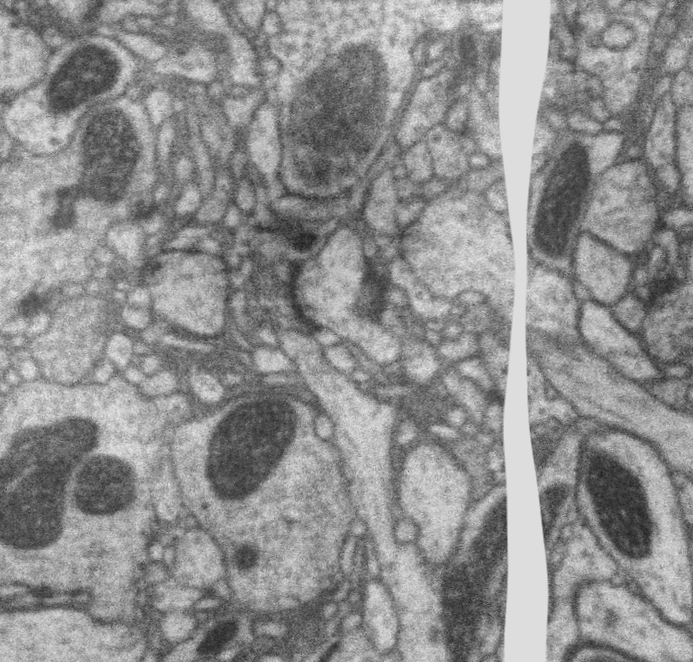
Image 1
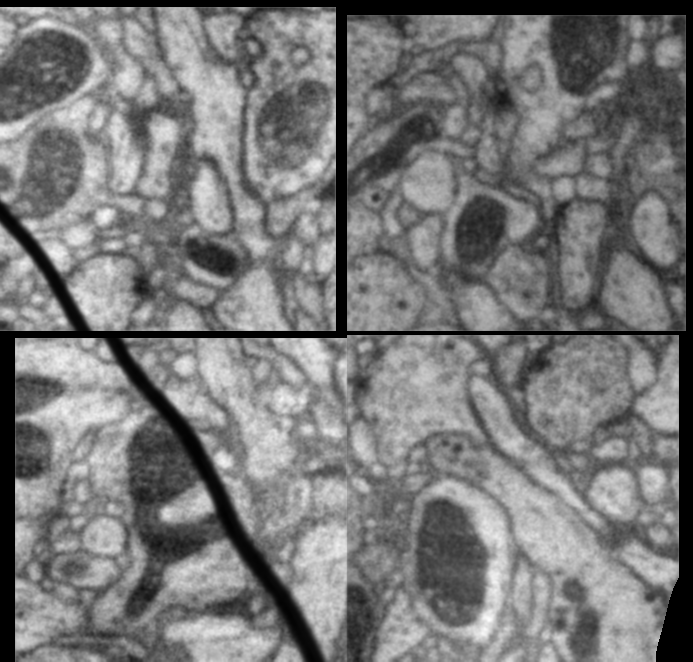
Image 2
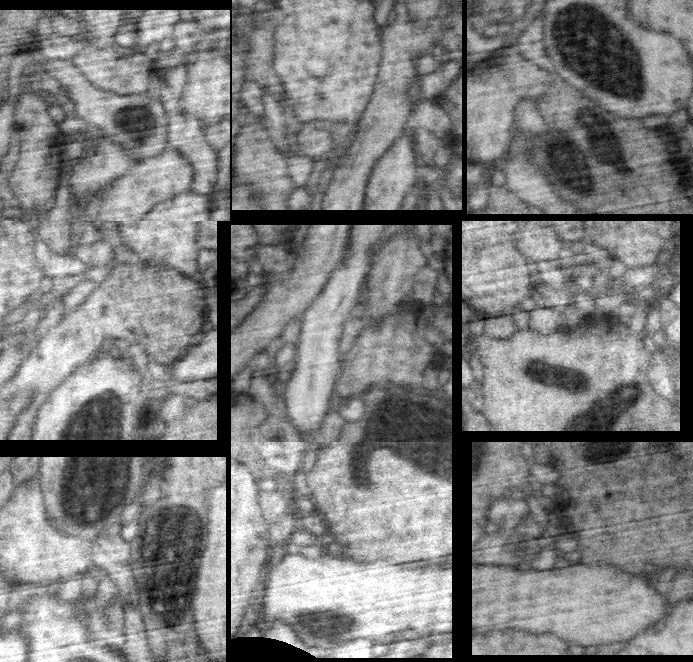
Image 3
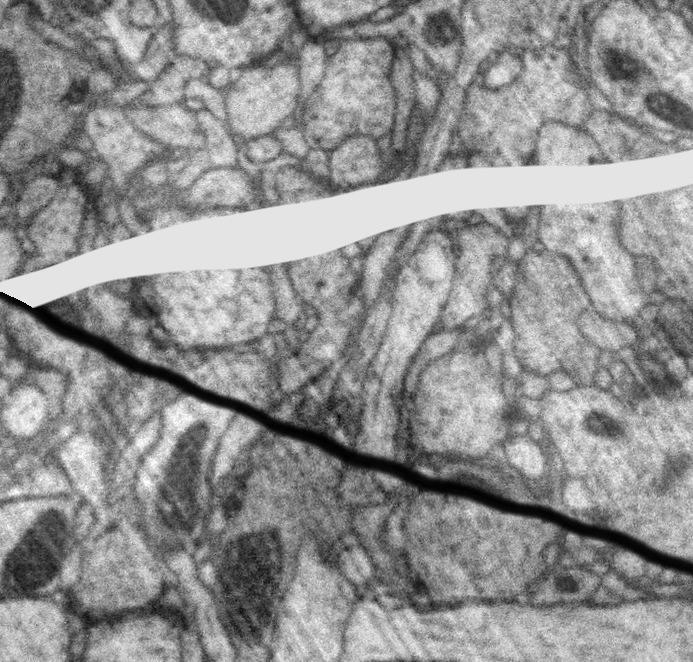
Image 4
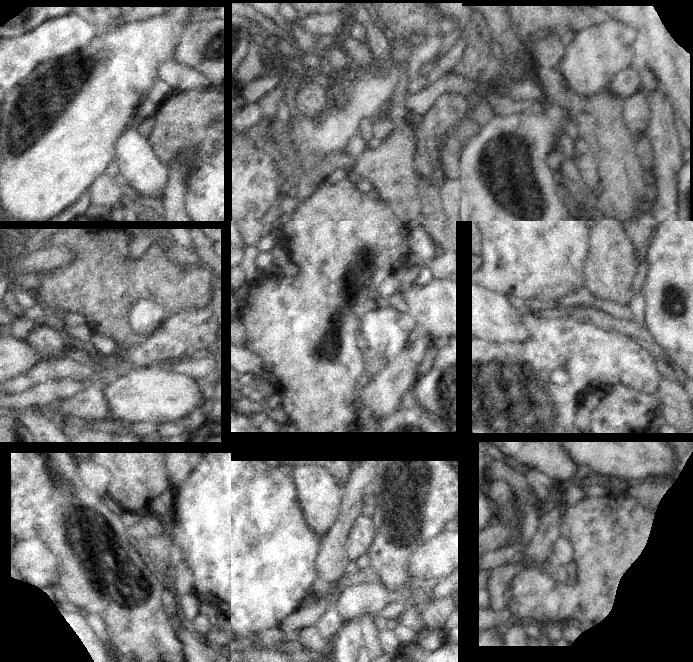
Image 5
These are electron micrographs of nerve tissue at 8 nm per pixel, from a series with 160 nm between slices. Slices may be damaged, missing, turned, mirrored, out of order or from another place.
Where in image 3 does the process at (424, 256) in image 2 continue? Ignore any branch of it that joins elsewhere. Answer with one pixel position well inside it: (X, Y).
(187, 136)

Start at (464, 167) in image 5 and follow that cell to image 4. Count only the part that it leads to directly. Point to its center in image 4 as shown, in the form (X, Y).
(576, 219)

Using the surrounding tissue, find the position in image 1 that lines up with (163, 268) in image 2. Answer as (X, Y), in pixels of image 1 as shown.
(239, 258)

